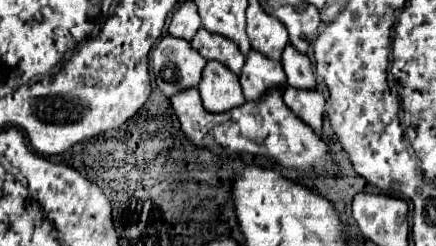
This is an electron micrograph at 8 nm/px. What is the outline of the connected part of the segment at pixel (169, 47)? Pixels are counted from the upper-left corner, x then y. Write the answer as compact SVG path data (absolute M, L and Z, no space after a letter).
M175 36L161 38L153 50L155 82L165 96L197 86L205 64L207 60L203 60L187 40Z

